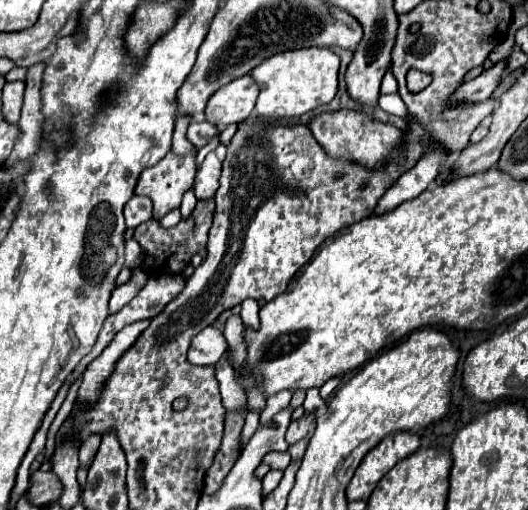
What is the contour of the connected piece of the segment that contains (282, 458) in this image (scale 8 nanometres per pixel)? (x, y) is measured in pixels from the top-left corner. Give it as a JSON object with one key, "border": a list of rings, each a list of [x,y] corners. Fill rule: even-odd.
{"border":[[[271,451],[271,453],[267,453],[267,455],[263,457],[263,463],[265,463],[265,465],[269,465],[271,469],[281,469],[281,471],[285,471],[285,469],[287,469],[287,465],[291,463],[291,457],[289,457],[289,453]]]}

